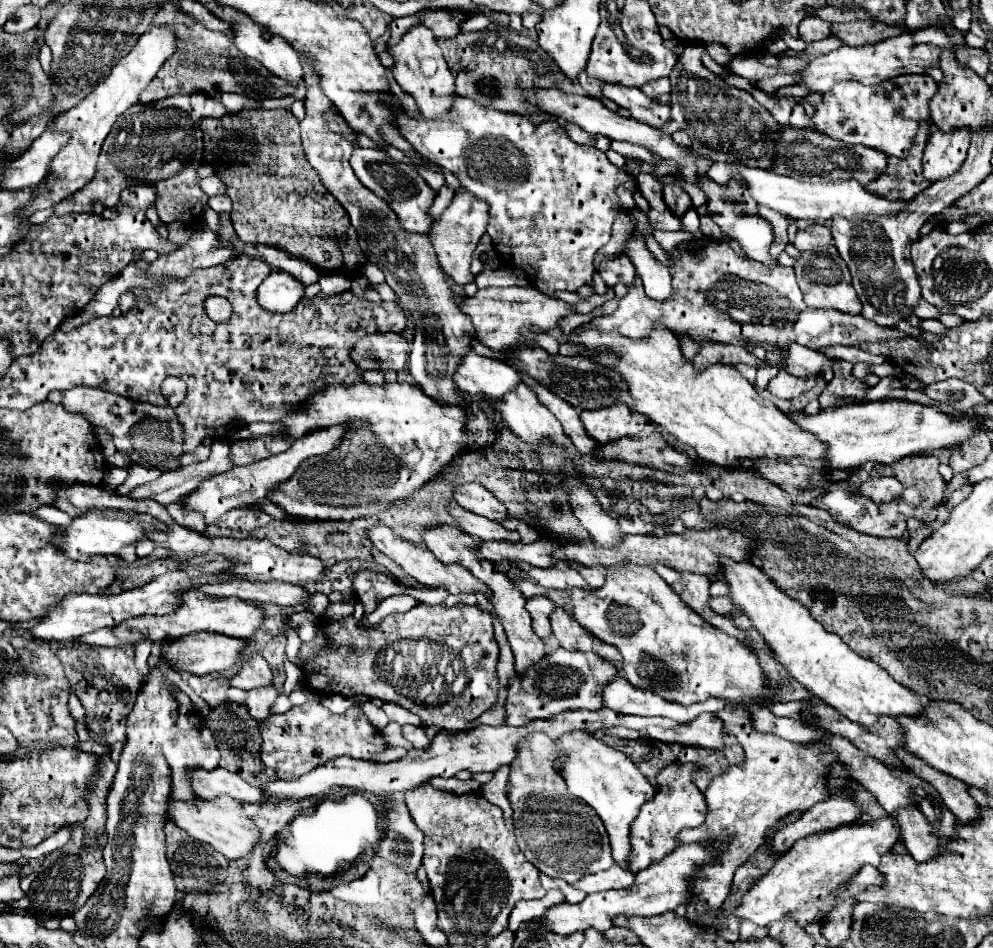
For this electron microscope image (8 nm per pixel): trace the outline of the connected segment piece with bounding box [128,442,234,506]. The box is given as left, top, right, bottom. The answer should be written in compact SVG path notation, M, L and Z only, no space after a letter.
M214 442L212 454L208 456L208 460L178 468L178 470L162 472L162 476L156 478L154 482L150 482L146 486L138 486L136 490L132 490L128 494L128 498L136 498L136 500L154 498L156 502L166 506L168 502L178 500L182 494L190 494L192 490L196 490L196 486L200 482L204 482L210 476L216 476L220 472L226 472L232 466L234 464L228 458L226 442Z

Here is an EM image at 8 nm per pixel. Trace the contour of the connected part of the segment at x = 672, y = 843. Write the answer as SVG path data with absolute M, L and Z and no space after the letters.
M670 764L658 772L658 792L656 796L640 808L638 818L632 822L630 838L632 838L632 856L630 856L630 872L638 872L648 868L654 858L666 858L678 846L676 836L682 828L696 828L704 824L706 802L704 794L692 782L692 774L698 770L696 764Z

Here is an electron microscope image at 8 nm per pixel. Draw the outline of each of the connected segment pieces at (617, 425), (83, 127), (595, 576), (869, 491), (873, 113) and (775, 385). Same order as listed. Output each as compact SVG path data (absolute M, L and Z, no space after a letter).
M614 404L600 410L582 410L580 420L586 434L590 434L600 444L608 444L624 436L634 438L648 422L646 416L632 412L626 404Z
M152 26L148 32L144 32L140 36L140 42L136 42L136 46L124 58L118 60L118 64L110 70L108 78L104 82L100 82L100 86L96 86L96 90L92 90L92 94L88 94L84 100L78 102L78 106L70 108L68 112L60 114L54 120L54 130L70 132L72 140L68 142L68 146L64 146L64 150L60 150L60 154L56 154L56 158L50 164L50 172L58 174L58 182L56 184L46 182L36 190L36 198L28 206L24 206L24 210L20 210L20 214L24 214L24 218L32 216L36 210L52 208L54 204L72 196L86 182L92 180L100 146L102 146L104 138L108 136L112 124L124 110L128 110L132 104L136 104L140 100L140 94L154 80L156 72L174 54L174 50L176 50L176 34L172 32L172 28L170 26Z
M574 564L574 566L584 576L584 580L588 582L590 588L600 588L600 584L604 584L604 578L606 578L604 568L592 568L592 566L582 566L582 564Z
M870 478L860 486L860 494L872 498L872 502L888 502L898 498L902 492L902 484L896 478Z
M906 74L901 75L893 81L894 88L885 98L877 98L876 93L871 94L871 88L860 84L860 82L840 82L836 84L830 92L824 94L824 104L816 108L814 114L814 124L822 134L828 134L836 140L842 142L854 142L854 144L866 144L870 148L882 150L888 156L906 156L908 150L912 148L912 140L916 138L916 130L920 130L920 122L930 120L928 114L928 102L932 94L938 90L938 82L928 80L926 74Z
M780 370L776 374L776 378L770 380L768 384L768 392L774 394L776 398L784 398L784 400L790 400L790 398L798 398L806 392L810 392L814 388L814 382L812 380L800 380L800 378L794 378L792 374L788 374L786 370Z

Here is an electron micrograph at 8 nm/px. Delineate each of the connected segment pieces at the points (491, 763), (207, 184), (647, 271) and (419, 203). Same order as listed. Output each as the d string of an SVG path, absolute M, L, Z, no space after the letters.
M574 710L574 712L562 712L550 720L534 720L528 726L514 728L514 726L478 726L468 732L460 734L436 734L432 738L432 744L426 752L410 752L408 756L390 762L390 764L380 764L380 762L368 762L368 760L356 760L348 756L334 758L316 770L300 776L294 782L284 782L276 780L264 786L266 794L272 798L310 798L318 796L322 792L332 790L334 786L344 786L350 790L360 790L360 792L372 792L372 794L400 794L406 790L416 788L422 782L428 782L434 776L442 778L452 778L460 770L470 770L470 772L496 772L500 766L510 764L516 758L516 744L522 736L530 732L544 732L550 738L558 740L564 734L572 734L576 730L586 730L592 732L590 726L584 728L584 710Z
M218 174L208 176L208 178L202 178L202 180L200 180L200 188L202 188L208 196L226 194L226 186L224 186L224 182L220 182L220 176L218 176Z
M630 238L626 242L624 252L630 256L630 260L636 266L638 276L642 278L644 290L648 294L650 300L656 302L666 302L672 294L672 278L670 278L670 270L666 266L662 266L646 248L642 238Z
M360 148L360 154L352 154L350 166L358 180L368 186L376 196L386 200L392 210L396 212L402 228L412 234L428 234L432 218L428 214L428 208L432 206L432 200L436 192L422 180L422 176L416 172L412 164L404 162L392 162L388 154L384 154L378 148Z

